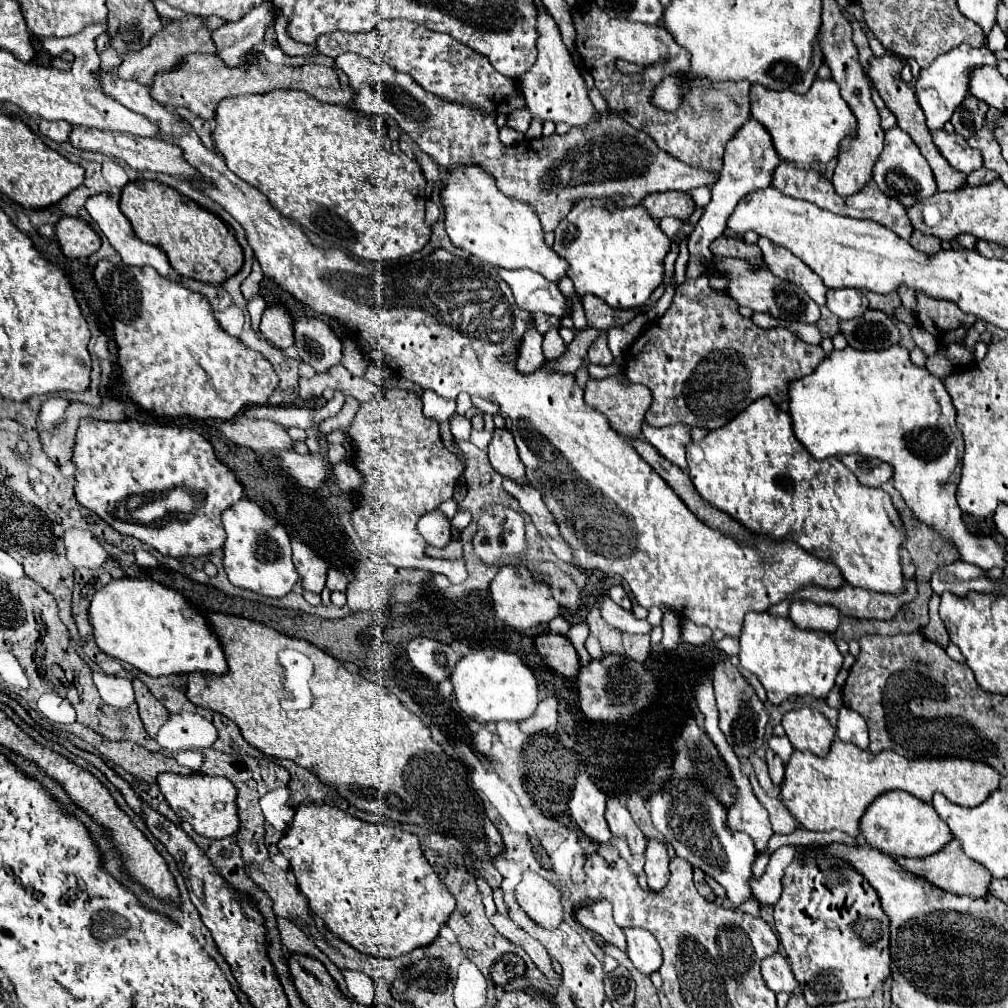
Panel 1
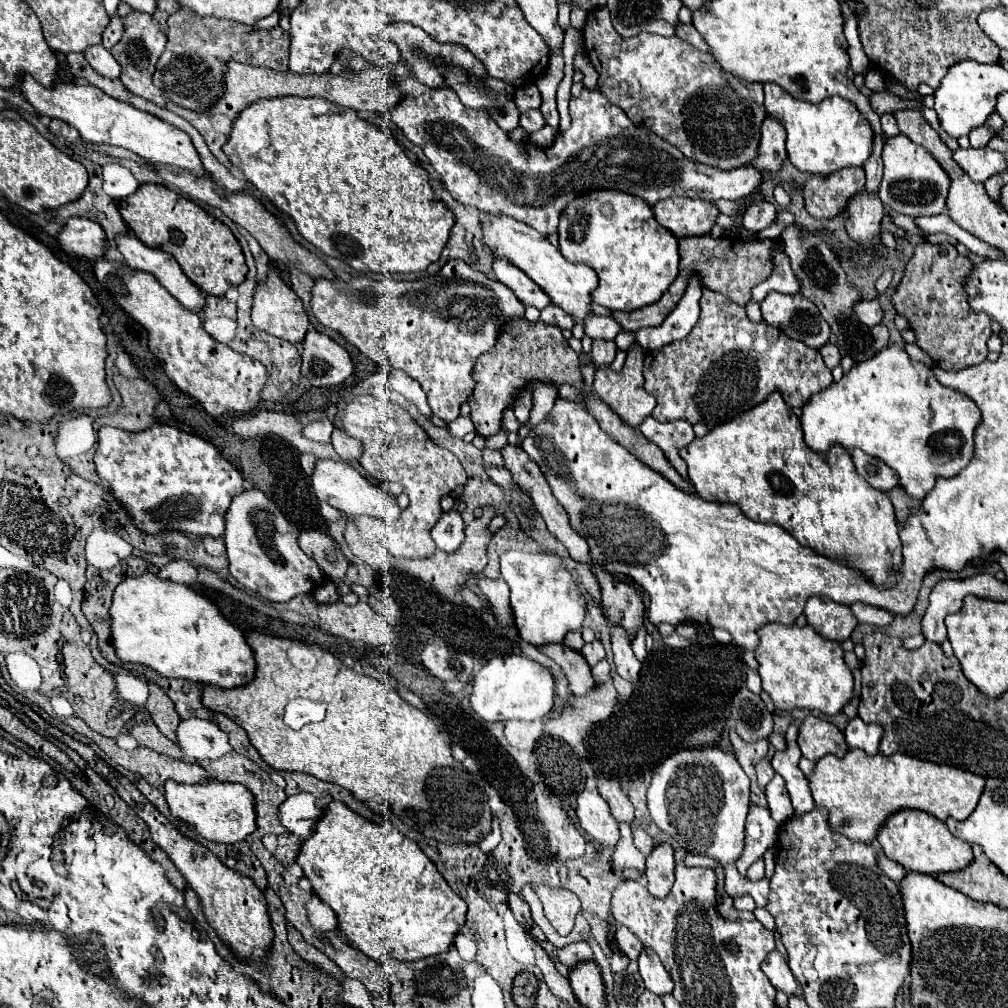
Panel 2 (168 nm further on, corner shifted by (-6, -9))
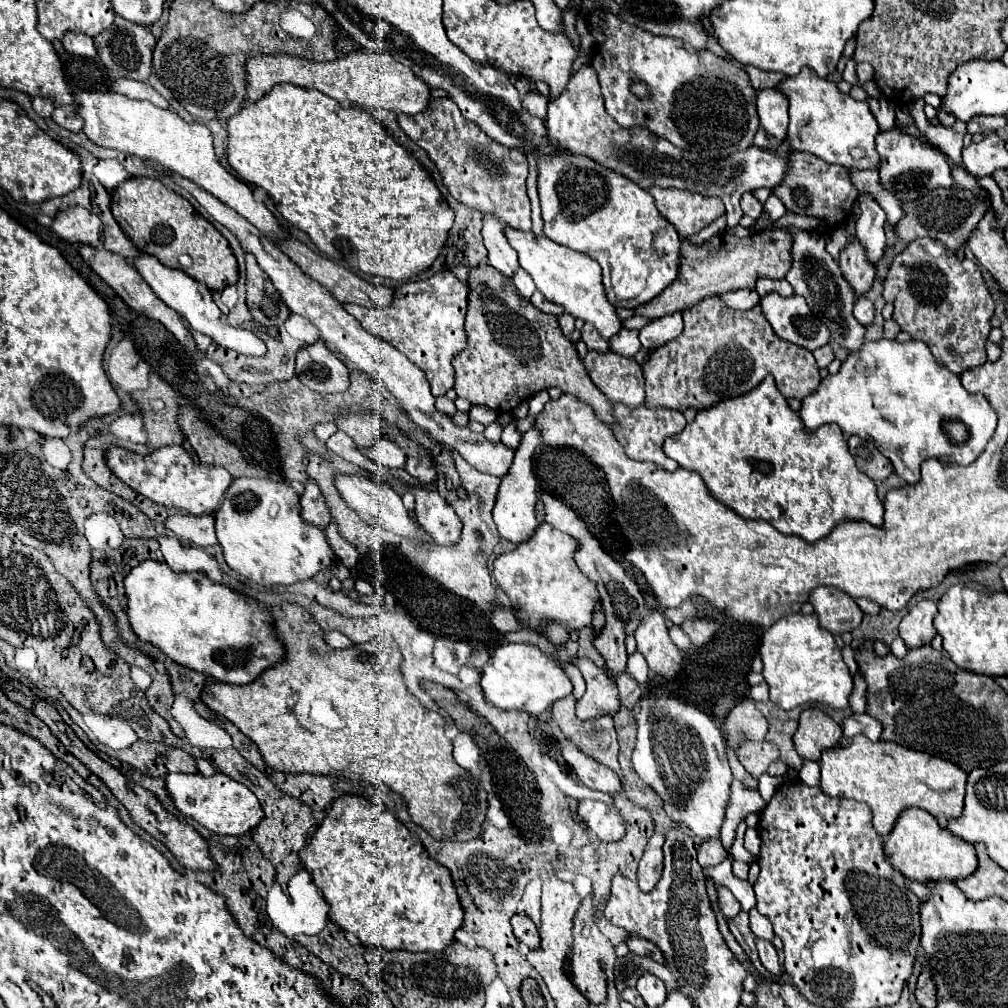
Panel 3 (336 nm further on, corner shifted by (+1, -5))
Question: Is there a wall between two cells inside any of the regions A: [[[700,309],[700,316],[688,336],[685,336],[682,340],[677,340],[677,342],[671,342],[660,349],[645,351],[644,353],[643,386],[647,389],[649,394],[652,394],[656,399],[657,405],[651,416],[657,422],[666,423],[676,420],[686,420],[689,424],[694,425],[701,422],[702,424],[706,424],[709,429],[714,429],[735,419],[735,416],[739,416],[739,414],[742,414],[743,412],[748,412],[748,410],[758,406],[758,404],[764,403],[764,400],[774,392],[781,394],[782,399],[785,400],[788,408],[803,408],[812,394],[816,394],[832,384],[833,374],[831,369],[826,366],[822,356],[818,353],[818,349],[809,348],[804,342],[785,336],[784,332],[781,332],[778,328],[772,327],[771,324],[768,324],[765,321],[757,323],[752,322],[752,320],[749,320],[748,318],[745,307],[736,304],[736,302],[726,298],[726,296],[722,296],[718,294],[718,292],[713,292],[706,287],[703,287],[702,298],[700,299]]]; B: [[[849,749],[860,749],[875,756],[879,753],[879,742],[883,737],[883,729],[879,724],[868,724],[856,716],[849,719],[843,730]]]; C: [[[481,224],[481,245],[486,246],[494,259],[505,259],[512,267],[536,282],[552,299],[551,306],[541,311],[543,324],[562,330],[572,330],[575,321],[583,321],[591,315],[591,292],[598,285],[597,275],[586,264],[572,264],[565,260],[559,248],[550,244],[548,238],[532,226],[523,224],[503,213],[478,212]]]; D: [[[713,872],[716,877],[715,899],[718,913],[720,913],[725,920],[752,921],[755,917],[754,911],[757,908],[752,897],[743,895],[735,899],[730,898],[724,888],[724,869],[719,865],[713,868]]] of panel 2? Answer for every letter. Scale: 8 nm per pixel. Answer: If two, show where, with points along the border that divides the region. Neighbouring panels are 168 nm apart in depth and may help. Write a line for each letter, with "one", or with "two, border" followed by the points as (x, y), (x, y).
A: one
B: one
C: two, border (552, 303), (560, 307), (575, 320)
D: two, border (733, 899), (732, 905), (737, 910), (747, 910), (753, 913)

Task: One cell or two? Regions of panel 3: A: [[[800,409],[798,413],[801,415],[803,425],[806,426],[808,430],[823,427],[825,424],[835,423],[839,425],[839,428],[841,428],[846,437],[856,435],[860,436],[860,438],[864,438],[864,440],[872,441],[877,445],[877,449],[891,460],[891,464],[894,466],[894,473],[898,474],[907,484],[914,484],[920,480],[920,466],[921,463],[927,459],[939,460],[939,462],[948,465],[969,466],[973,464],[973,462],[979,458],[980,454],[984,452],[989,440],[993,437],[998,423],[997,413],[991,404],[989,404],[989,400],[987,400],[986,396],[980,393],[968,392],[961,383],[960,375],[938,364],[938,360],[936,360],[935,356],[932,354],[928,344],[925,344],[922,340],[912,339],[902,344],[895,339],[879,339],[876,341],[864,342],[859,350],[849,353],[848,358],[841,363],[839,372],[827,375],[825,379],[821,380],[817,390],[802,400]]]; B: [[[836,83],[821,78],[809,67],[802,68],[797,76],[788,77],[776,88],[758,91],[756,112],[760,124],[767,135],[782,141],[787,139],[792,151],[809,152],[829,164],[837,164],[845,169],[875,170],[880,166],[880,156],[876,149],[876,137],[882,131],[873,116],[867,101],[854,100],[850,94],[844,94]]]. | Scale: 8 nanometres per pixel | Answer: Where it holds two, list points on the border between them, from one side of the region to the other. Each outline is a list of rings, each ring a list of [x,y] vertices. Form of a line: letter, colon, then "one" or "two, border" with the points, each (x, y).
A: one
B: two, border (779, 86), (788, 99), (787, 112), (789, 120), (786, 138)

